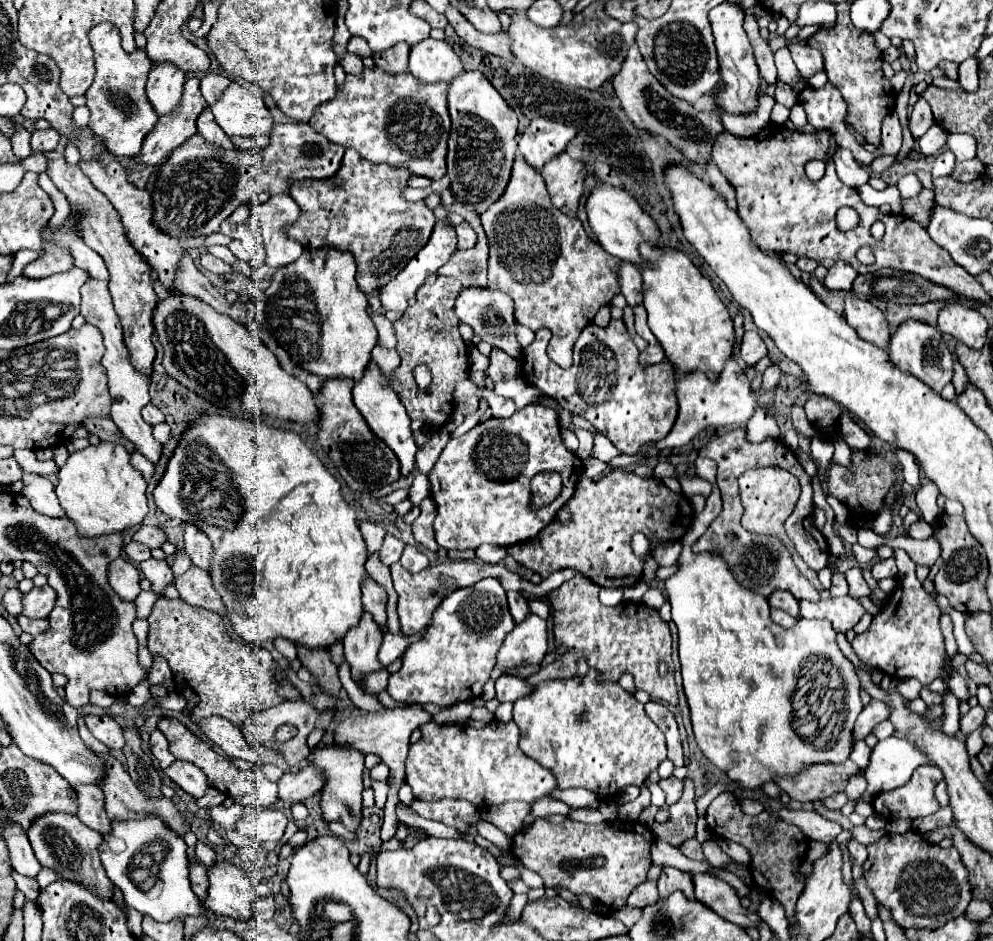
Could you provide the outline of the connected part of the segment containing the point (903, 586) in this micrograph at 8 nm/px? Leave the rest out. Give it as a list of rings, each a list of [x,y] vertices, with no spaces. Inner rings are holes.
[[[894,550],[898,576],[896,590],[884,604],[884,610],[874,616],[870,628],[862,634],[856,634],[852,648],[868,668],[878,668],[892,678],[916,678],[928,686],[934,678],[942,676],[942,656],[944,656],[944,638],[940,632],[940,610],[924,592],[920,580],[914,574],[914,560],[906,550]]]

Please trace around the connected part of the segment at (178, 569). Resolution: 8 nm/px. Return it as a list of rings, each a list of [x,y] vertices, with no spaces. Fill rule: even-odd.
[[[180,550],[178,552],[178,558],[176,558],[176,562],[174,562],[174,566],[172,566],[172,572],[174,572],[174,576],[178,576],[178,574],[182,574],[182,572],[186,572],[188,568],[192,566],[192,562],[188,560],[188,556],[186,556],[186,552],[184,550]]]

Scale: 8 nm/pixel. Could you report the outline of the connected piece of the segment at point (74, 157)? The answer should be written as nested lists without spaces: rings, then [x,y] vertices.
[[[72,138],[72,140],[70,140],[70,144],[68,144],[68,146],[66,146],[66,150],[64,150],[64,156],[66,156],[66,160],[68,160],[70,164],[78,164],[78,162],[80,162],[78,138]]]

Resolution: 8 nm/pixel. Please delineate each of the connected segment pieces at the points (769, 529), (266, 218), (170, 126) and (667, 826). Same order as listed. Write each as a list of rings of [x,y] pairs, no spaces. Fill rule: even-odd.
[[[754,468],[744,472],[740,476],[740,494],[742,494],[742,504],[744,504],[744,516],[742,516],[742,526],[748,532],[756,532],[756,534],[766,534],[766,536],[778,536],[786,549],[791,552],[792,560],[796,564],[796,568],[800,570],[802,576],[806,576],[816,590],[822,590],[818,576],[814,570],[810,570],[808,566],[804,566],[801,556],[796,552],[794,545],[787,536],[785,529],[782,528],[782,522],[786,520],[786,512],[790,514],[796,500],[800,496],[801,488],[798,479],[782,468]],[[784,512],[784,514],[782,514]]]
[[[286,192],[276,194],[268,202],[258,204],[256,214],[262,224],[262,242],[268,266],[282,268],[304,252],[304,248],[286,234],[286,228],[300,218],[300,208],[292,196]]]
[[[188,76],[183,88],[180,112],[176,112],[176,116],[160,116],[156,128],[144,138],[140,162],[148,164],[148,174],[156,164],[166,160],[174,148],[196,134],[198,114],[206,106],[208,104],[200,94],[200,80],[196,76]]]
[[[684,778],[682,798],[670,806],[670,820],[664,824],[654,824],[652,832],[656,838],[680,846],[684,840],[696,834],[696,804],[694,804],[694,782]]]

